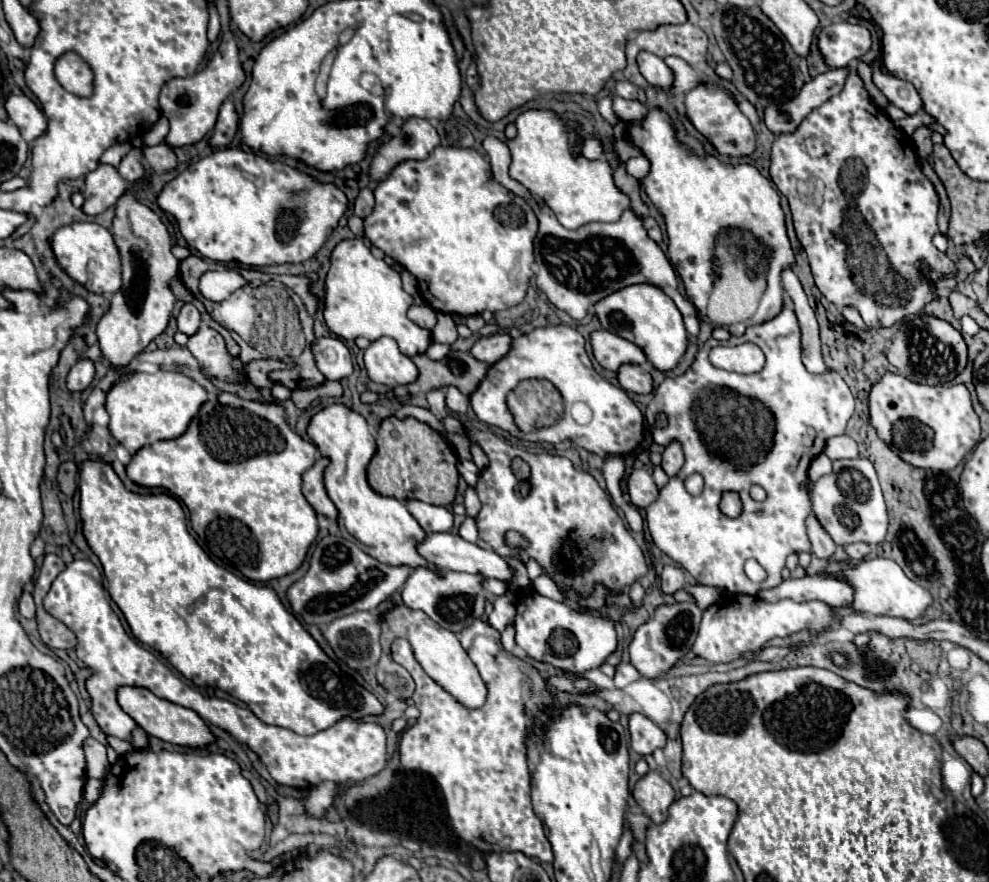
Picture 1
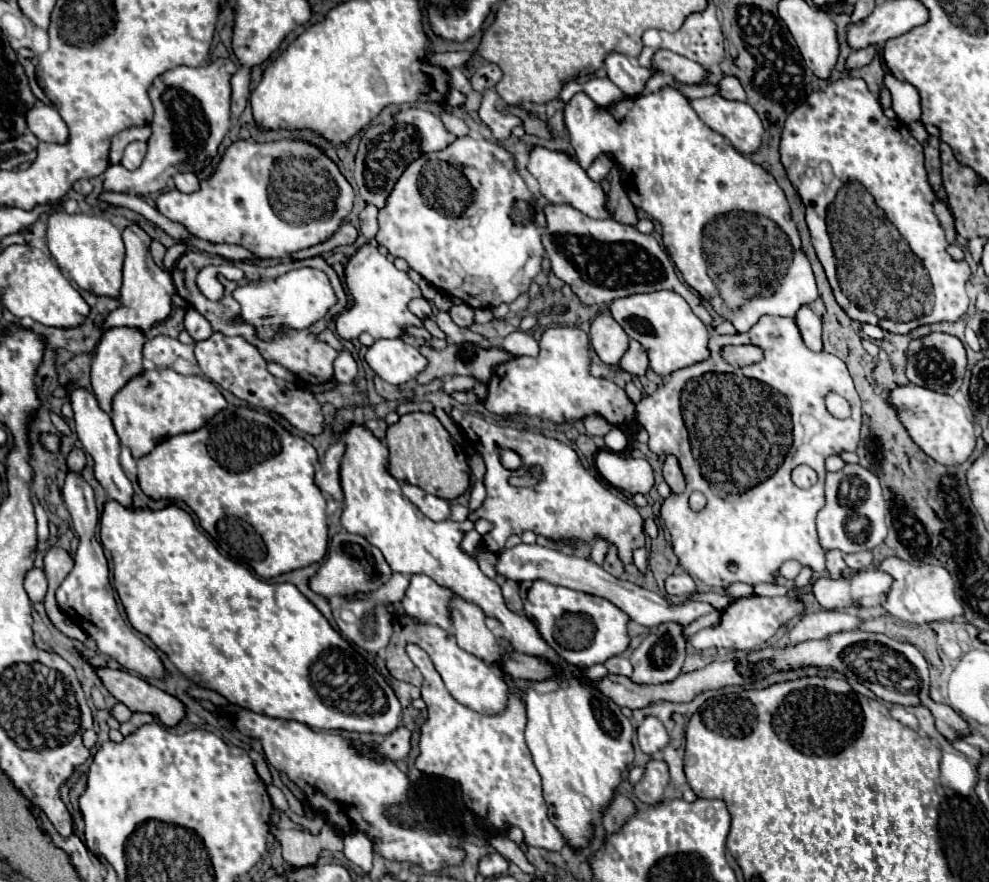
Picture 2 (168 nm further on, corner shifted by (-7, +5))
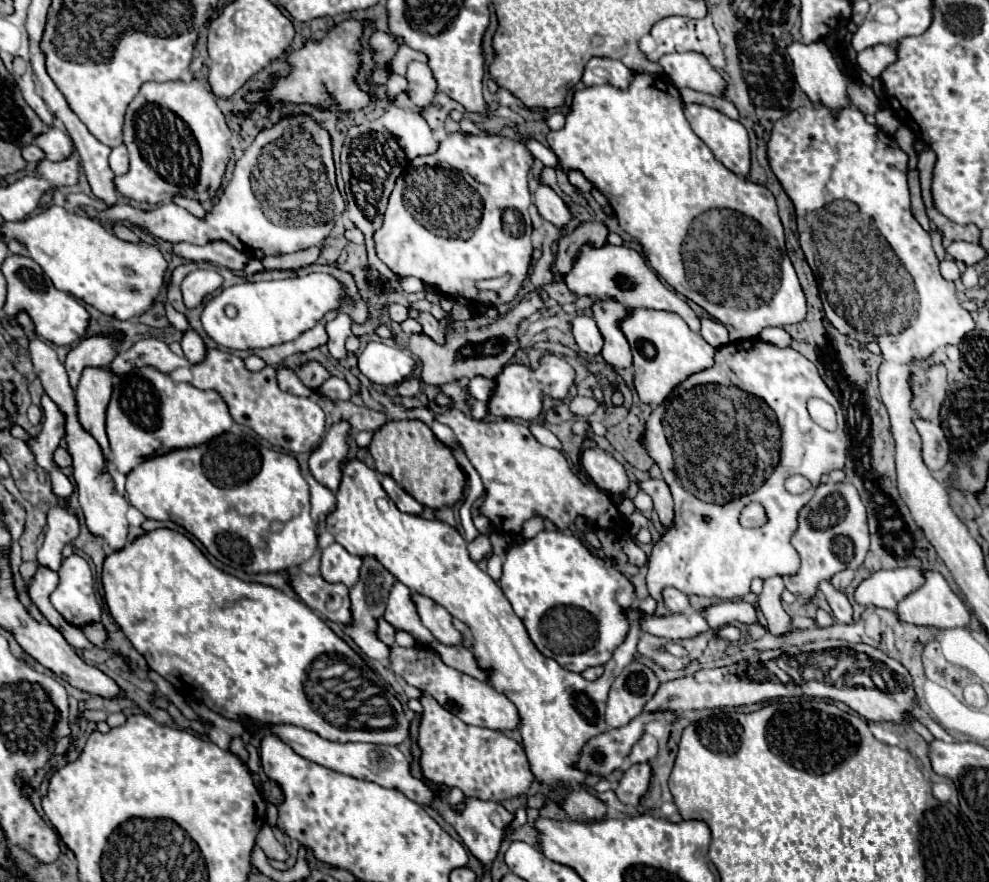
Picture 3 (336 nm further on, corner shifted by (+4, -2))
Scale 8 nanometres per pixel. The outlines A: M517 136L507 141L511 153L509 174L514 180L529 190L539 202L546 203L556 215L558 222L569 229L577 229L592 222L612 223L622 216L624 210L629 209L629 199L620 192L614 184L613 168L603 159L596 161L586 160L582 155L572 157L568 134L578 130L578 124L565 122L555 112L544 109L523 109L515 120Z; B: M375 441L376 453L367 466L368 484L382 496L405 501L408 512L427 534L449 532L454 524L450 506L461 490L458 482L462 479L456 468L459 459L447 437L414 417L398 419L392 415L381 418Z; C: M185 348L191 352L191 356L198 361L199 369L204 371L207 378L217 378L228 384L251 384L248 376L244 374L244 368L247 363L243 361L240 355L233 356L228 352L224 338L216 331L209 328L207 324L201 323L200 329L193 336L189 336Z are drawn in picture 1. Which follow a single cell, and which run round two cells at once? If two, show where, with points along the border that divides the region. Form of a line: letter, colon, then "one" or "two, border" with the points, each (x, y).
A: one
B: two, border (405, 501), (414, 498), (449, 507)
C: one

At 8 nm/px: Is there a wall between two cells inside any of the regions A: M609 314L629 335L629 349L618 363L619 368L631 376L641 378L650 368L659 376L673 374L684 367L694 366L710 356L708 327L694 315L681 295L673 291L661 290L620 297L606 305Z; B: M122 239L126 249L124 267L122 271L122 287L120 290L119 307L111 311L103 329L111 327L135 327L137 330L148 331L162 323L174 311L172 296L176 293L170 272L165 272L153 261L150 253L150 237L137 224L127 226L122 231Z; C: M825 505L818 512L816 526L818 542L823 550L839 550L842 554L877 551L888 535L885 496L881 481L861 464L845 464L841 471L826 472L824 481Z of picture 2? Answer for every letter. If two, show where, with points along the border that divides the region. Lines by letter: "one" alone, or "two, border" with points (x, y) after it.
A: two, border (630, 339), (635, 339), (647, 353), (648, 365), (650, 367)
B: one
C: one

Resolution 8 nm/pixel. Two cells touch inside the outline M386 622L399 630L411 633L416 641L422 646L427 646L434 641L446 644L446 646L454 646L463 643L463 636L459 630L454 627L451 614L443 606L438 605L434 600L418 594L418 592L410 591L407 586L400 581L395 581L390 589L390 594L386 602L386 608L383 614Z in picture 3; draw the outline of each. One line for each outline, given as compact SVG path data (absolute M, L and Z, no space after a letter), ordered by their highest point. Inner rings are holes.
M395 581L390 589L385 611L381 615L395 628L411 633L422 646L435 641L430 630L418 617L416 606L411 600L410 589L400 581Z
M411 591L411 600L416 606L418 617L430 630L435 641L446 644L446 646L463 643L463 636L454 627L453 617L446 608L418 592Z

